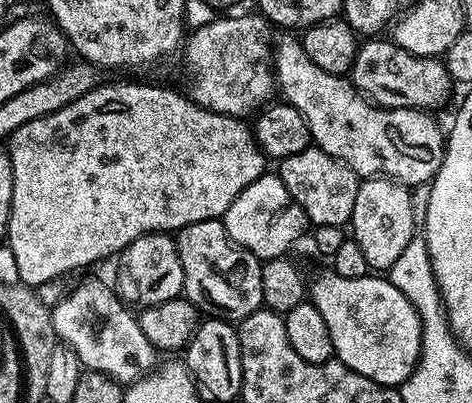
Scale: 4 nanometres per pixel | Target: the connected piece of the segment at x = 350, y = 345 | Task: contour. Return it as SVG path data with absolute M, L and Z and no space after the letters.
M334 271L320 273L310 281L310 300L322 314L334 343L335 360L346 367L374 379L379 385L399 387L416 369L420 361L422 327L418 311L410 307L410 299L394 287L384 275L362 279L342 279Z

